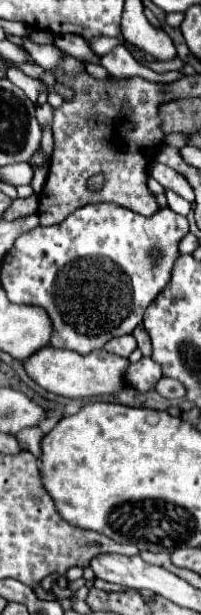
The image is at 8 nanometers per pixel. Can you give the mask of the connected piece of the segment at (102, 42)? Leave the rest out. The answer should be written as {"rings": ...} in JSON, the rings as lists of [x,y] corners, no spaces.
{"rings":[[[100,37],[93,38],[90,41],[89,47],[98,56],[102,56],[106,53],[111,52],[116,46],[121,43],[117,38]]]}

